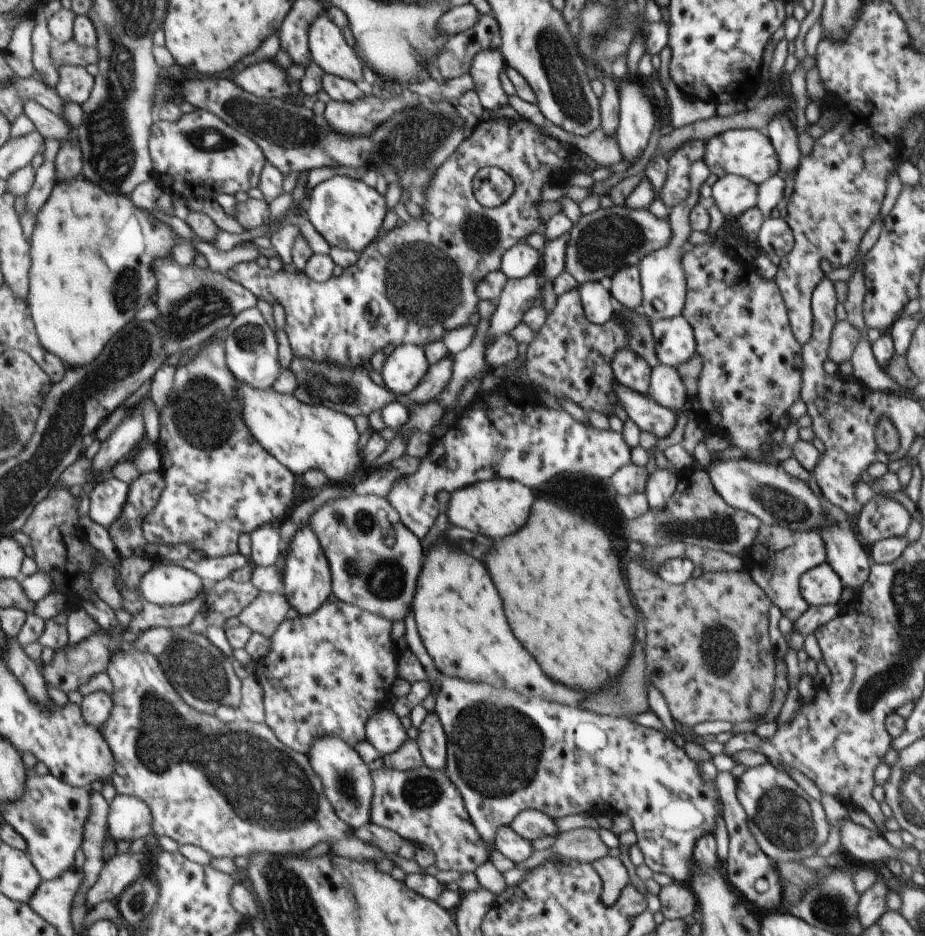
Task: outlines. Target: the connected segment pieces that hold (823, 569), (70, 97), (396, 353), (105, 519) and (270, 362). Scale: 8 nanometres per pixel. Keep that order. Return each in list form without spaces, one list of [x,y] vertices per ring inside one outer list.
[[[827,562],[807,570],[799,580],[799,592],[809,606],[836,605],[844,590],[839,574]]]
[[[62,65],[54,68],[59,73],[58,84],[54,87],[68,103],[82,105],[90,100],[95,78],[80,65]]]
[[[400,345],[386,357],[380,374],[392,393],[407,395],[423,380],[429,366],[424,346]]]
[[[116,478],[96,484],[94,490],[89,493],[90,518],[107,529],[120,518],[128,493],[129,485]]]
[[[258,307],[243,310],[226,319],[227,329],[223,346],[226,348],[227,365],[238,381],[248,383],[257,389],[267,389],[277,381],[282,367],[278,361],[278,343],[275,331],[270,328]]]

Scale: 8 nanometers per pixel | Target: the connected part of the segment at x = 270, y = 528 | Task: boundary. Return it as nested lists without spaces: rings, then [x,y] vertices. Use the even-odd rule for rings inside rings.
[[[265,524],[250,535],[251,555],[249,562],[255,566],[269,567],[276,564],[282,550],[278,524]]]

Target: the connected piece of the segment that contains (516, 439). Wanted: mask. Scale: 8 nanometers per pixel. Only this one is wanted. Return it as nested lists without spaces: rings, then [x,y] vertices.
[[[504,390],[494,393],[482,393],[462,410],[462,414],[446,429],[442,438],[432,444],[430,452],[422,459],[422,464],[411,476],[402,476],[389,488],[386,499],[390,505],[400,512],[402,522],[422,540],[432,524],[438,518],[440,505],[436,494],[446,490],[453,493],[458,489],[470,486],[478,481],[492,480],[496,477],[514,479],[528,486],[538,488],[550,478],[558,478],[562,472],[576,472],[596,478],[611,478],[625,464],[631,461],[631,448],[624,442],[623,434],[598,430],[592,426],[584,426],[566,411],[556,411],[547,406],[525,405],[522,393],[516,390]]]

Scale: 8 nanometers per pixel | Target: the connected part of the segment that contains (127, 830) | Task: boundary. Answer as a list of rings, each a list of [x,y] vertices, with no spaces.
[[[116,795],[109,805],[107,826],[116,843],[144,838],[153,832],[151,808],[139,796]]]

